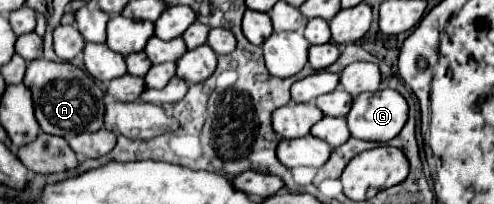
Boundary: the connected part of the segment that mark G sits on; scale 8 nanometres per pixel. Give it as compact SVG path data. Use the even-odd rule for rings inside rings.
M394 89L362 93L346 117L356 139L386 143L394 139L408 121L408 103Z

